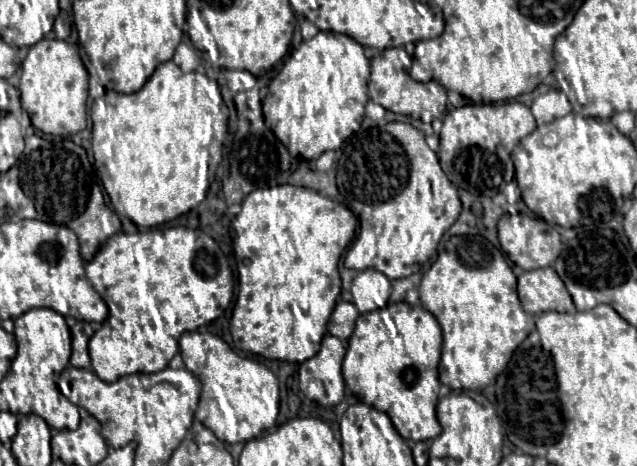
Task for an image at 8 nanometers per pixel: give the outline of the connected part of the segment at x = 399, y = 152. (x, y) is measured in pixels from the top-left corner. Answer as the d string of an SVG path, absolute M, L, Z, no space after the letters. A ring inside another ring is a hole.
M388 122L348 138L338 160L336 180L346 206L360 220L360 234L350 244L344 266L376 268L390 280L419 272L462 210L458 190L442 172L436 152L428 148L424 134L406 122ZM412 264L418 266L407 272Z

